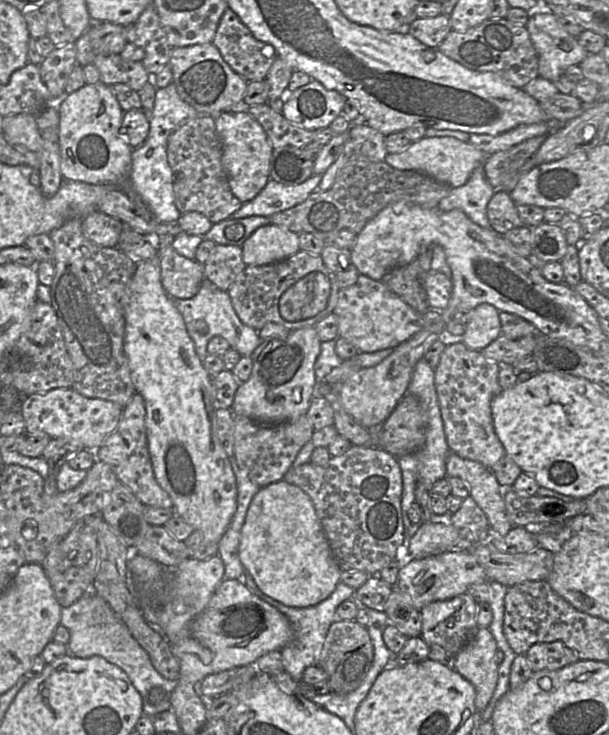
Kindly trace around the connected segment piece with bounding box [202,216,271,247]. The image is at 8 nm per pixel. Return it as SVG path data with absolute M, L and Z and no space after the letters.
M264 216L225 219L214 223L211 229L202 237L212 240L216 244L241 247L255 230L270 223L270 218Z

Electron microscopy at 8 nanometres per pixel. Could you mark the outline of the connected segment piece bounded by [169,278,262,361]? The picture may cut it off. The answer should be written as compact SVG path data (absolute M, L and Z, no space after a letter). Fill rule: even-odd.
M204 278L198 293L190 299L179 299L169 295L176 308L181 313L187 331L195 343L195 349L201 361L209 354L207 345L214 336L224 337L231 348L238 351L241 356L251 356L254 350L261 344L258 331L244 324L236 314L231 298L227 291L219 289L214 283ZM203 319L207 322L209 329L206 334L201 334L196 329L196 321Z

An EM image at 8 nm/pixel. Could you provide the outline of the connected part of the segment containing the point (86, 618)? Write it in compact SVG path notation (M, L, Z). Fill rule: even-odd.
M93 587L68 607L62 607L60 624L70 631L70 640L67 643L68 654L81 658L101 656L120 667L128 675L142 697L144 715L155 716L171 709L171 694L178 681L163 677L155 669L148 653L131 635L126 624L113 611L107 601L93 591ZM154 687L161 687L165 691L163 701L157 706L151 705L148 701L148 693Z

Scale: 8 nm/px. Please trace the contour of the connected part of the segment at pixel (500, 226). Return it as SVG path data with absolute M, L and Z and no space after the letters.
M505 191L494 193L487 206L487 216L491 228L500 235L525 225L518 214L516 203L510 193Z

